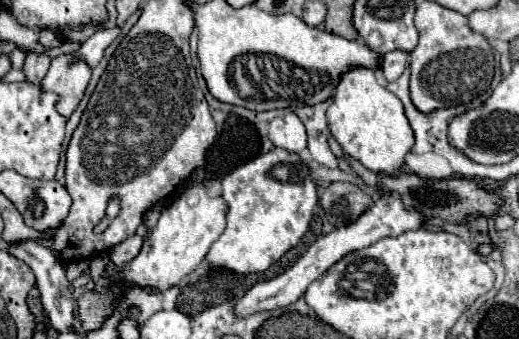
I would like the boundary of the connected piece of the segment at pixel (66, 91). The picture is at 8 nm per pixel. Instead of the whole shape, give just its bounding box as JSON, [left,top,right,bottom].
[42,54,92,118]

